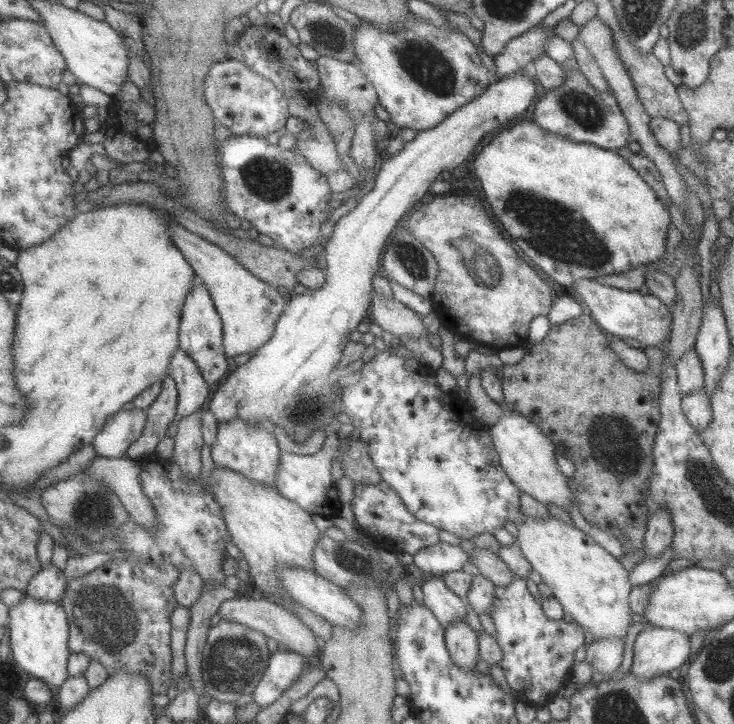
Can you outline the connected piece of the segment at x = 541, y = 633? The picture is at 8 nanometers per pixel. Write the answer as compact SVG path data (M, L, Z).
M513 575L507 586L496 586L489 615L495 626L496 644L502 657L498 666L503 670L507 685L518 700L540 707L549 703L559 687L571 679L575 663L573 652L585 645L584 629L577 623L549 619L543 613L538 598L526 586L525 579L517 575Z

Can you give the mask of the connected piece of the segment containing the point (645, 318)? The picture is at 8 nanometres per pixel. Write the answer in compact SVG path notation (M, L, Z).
M578 278L572 285L575 297L582 301L586 313L597 323L597 326L610 336L633 338L641 348L661 348L661 343L668 339L671 314L669 308L655 296L639 294L638 291L627 292L611 286L603 286L593 279Z

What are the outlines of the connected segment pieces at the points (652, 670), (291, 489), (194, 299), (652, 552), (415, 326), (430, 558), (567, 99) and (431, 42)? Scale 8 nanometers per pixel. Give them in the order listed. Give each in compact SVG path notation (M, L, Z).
M641 627L633 642L633 662L629 674L645 681L679 669L689 658L689 639L683 632Z
M330 430L320 451L314 454L301 455L291 452L282 453L280 474L277 475L278 491L288 497L289 500L301 505L307 512L318 514L327 519L335 519L341 516L341 500L339 490L333 480L331 468L333 460L337 458L337 452L341 449L341 438L335 430Z
M196 277L196 284L185 301L182 323L180 328L180 348L197 361L203 371L207 383L217 384L229 370L229 360L224 346L224 320L217 311L215 300L209 293L209 288L203 279Z
M663 507L649 515L643 536L643 551L647 557L655 557L670 546L673 538L673 523L669 519L669 509Z
M375 295L372 300L372 315L378 326L398 338L403 334L417 340L428 340L422 316L403 302Z
M440 542L425 547L411 557L419 570L430 572L434 576L444 576L448 572L461 570L461 566L468 562L467 553L460 545Z
M579 70L563 71L563 84L541 95L533 108L532 120L544 131L559 134L573 142L594 144L598 148L615 152L621 147L627 147L630 141L629 127L616 98L611 93L593 88Z
M415 17L407 25L401 25L399 31L381 29L369 21L362 20L355 28L355 46L359 56L359 66L364 69L369 80L373 82L379 96L380 104L390 115L394 128L412 128L424 131L443 123L453 112L460 110L465 103L481 94L489 86L489 72L479 62L473 42L458 29L435 27L421 17Z

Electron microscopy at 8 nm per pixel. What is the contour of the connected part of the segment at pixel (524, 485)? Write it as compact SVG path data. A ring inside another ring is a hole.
M503 410L501 417L491 426L492 444L499 454L500 464L507 473L509 480L520 492L529 494L532 498L547 506L555 504L564 510L573 504L573 494L569 490L569 478L557 468L555 448L537 428L536 424L526 419L521 413Z

